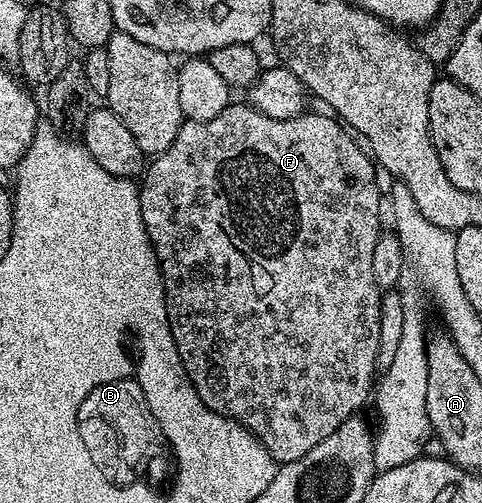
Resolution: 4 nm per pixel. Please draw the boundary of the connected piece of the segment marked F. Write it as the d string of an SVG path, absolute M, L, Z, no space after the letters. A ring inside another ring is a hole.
M229 104L228 108L222 111L222 115L214 115L214 119L209 121L185 120L184 124L180 126L178 135L174 135L174 143L170 143L170 147L166 147L166 151L157 153L151 158L150 164L138 185L140 206L142 207L142 223L146 227L146 235L150 239L152 249L156 252L156 262L164 280L164 298L166 299L170 331L174 335L176 350L182 359L182 367L186 371L186 375L192 380L196 394L202 399L202 403L206 403L206 407L210 407L210 411L221 413L223 417L229 417L231 421L236 421L239 425L243 425L244 428L251 431L268 448L273 459L280 465L285 465L294 459L302 459L302 455L306 455L306 451L310 451L310 447L318 447L318 443L322 443L322 439L326 439L328 435L334 435L334 431L338 431L346 423L346 419L357 416L361 412L360 408L367 401L369 404L370 398L373 396L374 382L378 377L376 356L381 356L382 353L380 348L380 299L382 289L375 279L373 266L374 245L382 234L382 227L380 227L380 185L376 182L378 169L373 158L365 152L361 142L335 116L329 115L327 112L324 112L324 114L305 111L294 119L270 119L270 115L253 109L251 104L243 104Z

